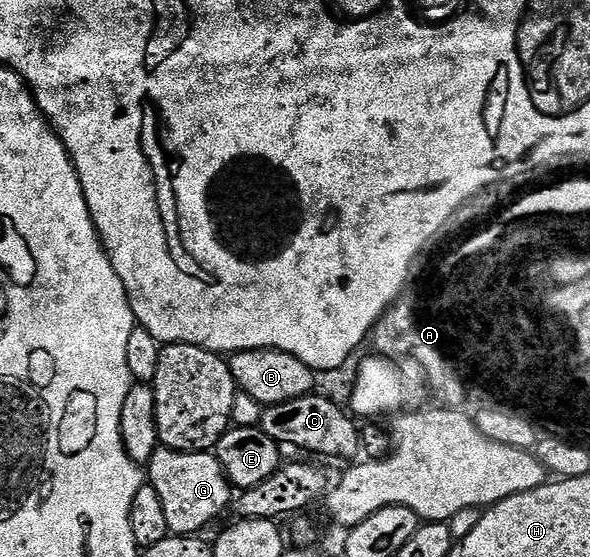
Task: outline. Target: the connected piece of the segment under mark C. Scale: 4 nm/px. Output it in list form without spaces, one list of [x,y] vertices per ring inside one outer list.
[[[313,391],[286,403],[267,406],[260,414],[258,425],[281,447],[293,445],[296,449],[305,449],[308,455],[321,453],[324,457],[345,457],[348,463],[356,463],[361,460],[360,429],[355,425],[357,422],[343,411],[339,404]]]

